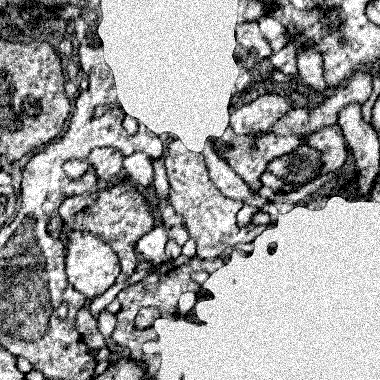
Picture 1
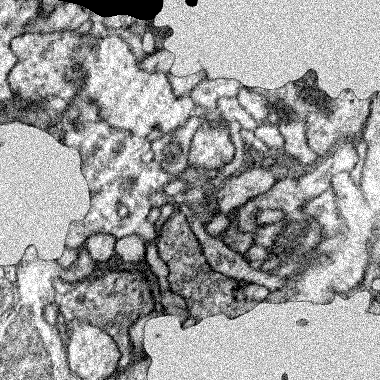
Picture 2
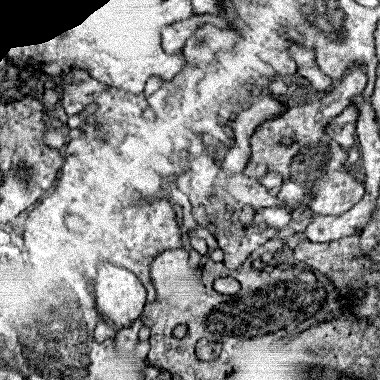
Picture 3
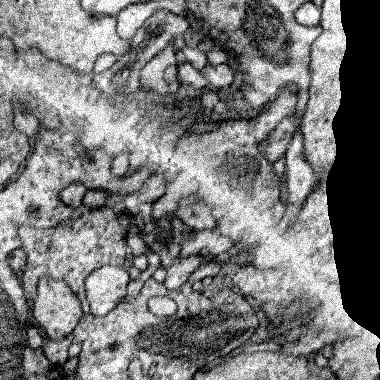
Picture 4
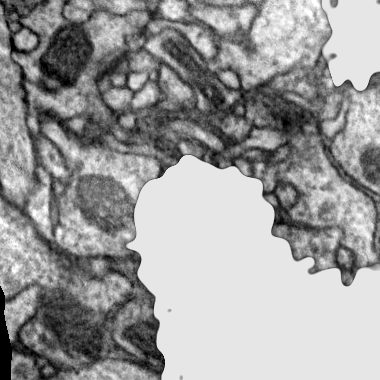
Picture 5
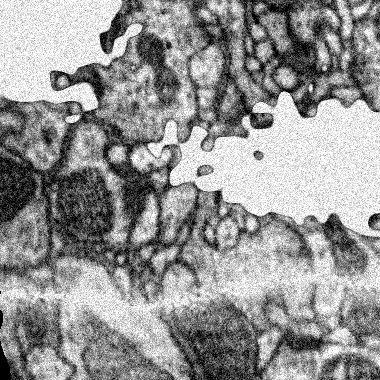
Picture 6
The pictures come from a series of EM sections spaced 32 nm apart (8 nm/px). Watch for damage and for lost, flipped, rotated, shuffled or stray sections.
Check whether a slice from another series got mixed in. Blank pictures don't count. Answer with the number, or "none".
6

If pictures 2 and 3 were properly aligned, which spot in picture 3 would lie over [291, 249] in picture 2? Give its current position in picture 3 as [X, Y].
[311, 173]

